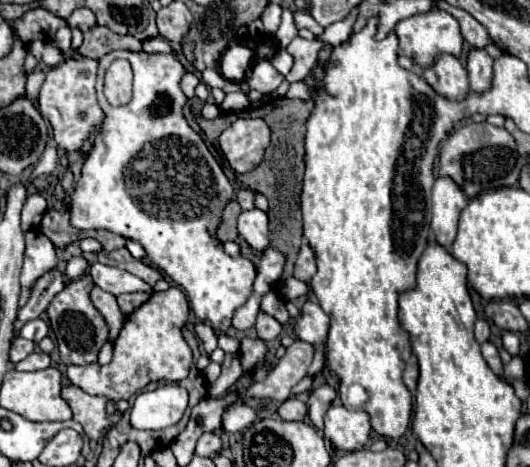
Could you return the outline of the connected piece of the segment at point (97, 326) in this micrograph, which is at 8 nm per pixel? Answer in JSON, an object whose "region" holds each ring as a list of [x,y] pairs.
{"region":[[[84,275],[76,281],[70,281],[50,303],[48,307],[48,317],[50,317],[50,327],[56,335],[58,349],[60,349],[60,359],[66,365],[90,365],[98,359],[100,347],[108,341],[108,327],[102,315],[98,315],[96,307],[90,303],[90,291],[94,283],[90,275]]]}

